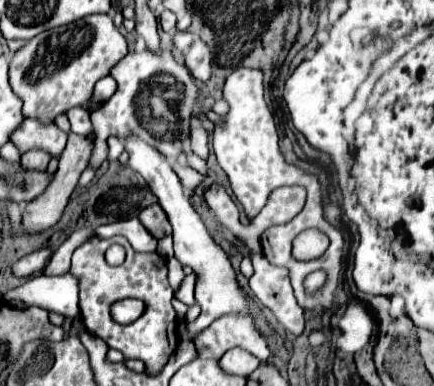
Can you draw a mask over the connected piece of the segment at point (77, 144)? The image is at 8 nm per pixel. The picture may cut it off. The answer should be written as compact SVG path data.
M69 132L69 140L67 140L67 146L61 154L61 160L59 160L59 168L55 172L55 180L49 184L49 188L35 200L31 202L25 212L23 212L23 226L27 232L39 232L43 228L49 228L53 224L59 222L61 214L63 214L63 208L67 206L77 182L79 182L79 176L81 172L87 168L89 160L91 160L91 154L93 154L93 144L95 144L95 134L87 134L87 136L77 136L73 132Z

